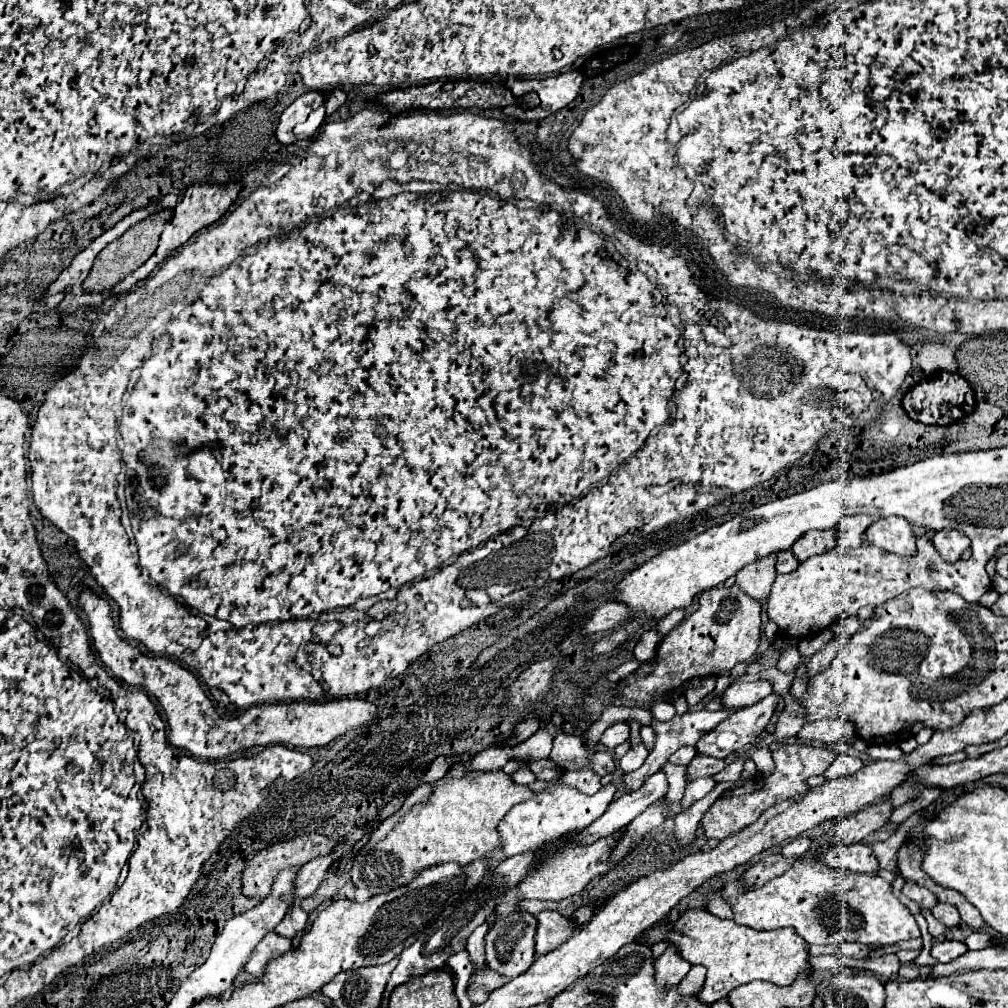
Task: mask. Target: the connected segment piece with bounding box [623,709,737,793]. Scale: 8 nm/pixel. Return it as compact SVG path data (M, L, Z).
M703 709L703 711L689 711L689 713L685 713L683 717L675 715L675 717L673 717L671 721L667 721L667 723L659 723L659 721L653 719L651 727L653 727L655 733L657 733L655 749L653 749L653 753L645 759L645 763L643 763L637 771L623 773L623 787L625 787L625 791L627 791L627 793L637 791L637 787L641 787L641 785L645 783L645 779L649 779L649 775L657 773L657 771L663 767L663 763L665 763L681 745L697 745L697 739L701 739L701 735L705 735L705 731L713 731L713 727L717 727L721 721L725 721L725 719L727 719L729 715L733 715L733 713L737 713L737 709L719 709L719 711L707 711L707 709Z

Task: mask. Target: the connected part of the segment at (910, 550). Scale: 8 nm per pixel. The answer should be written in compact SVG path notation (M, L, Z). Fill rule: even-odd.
M887 517L887 519L875 521L865 531L865 541L905 557L917 553L917 543L915 543L917 537L913 533L913 527L907 519L901 519L901 517Z

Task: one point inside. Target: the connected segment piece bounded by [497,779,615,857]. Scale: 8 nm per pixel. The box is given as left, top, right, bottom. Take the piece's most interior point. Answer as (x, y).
(560, 810)

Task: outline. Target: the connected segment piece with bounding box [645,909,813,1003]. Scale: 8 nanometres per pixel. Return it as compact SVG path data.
M691 909L679 917L673 929L663 923L663 927L657 925L645 935L645 943L657 943L663 939L675 943L683 959L689 963L701 963L707 967L707 979L701 989L701 1001L705 1003L727 997L733 987L751 983L755 979L771 981L775 985L791 985L797 975L813 971L809 963L809 943L805 943L801 935L795 935L791 927L775 931L753 931L751 927L723 921L705 909Z

